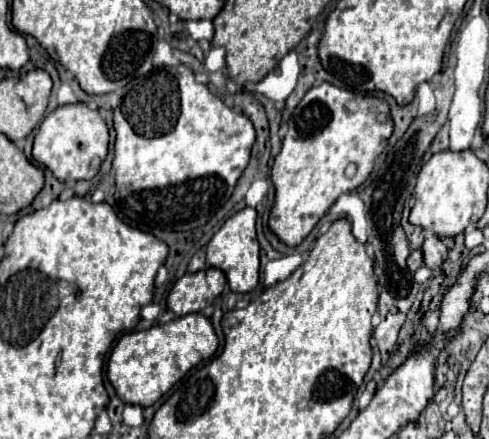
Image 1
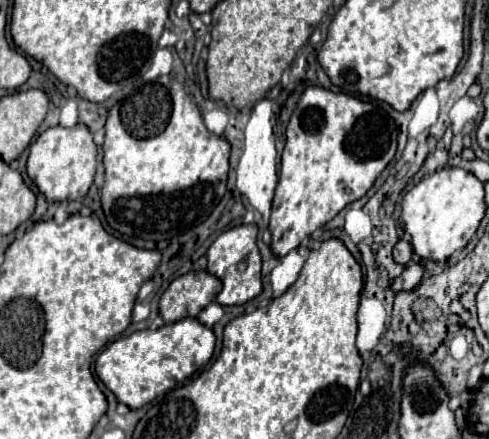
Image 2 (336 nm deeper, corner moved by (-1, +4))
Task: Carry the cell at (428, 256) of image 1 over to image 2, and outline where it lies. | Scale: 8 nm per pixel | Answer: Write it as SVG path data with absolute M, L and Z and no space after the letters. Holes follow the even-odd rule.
M412 261L406 269L404 269L404 273L390 285L390 289L392 291L412 291L418 283L420 283L420 279L422 279L422 265L418 263L418 261Z

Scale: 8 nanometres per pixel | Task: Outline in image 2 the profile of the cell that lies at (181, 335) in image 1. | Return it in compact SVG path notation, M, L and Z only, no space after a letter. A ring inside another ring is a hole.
M198 319L168 323L156 331L144 329L110 343L96 359L98 379L130 409L140 409L158 395L174 389L200 371L214 353L214 333Z

